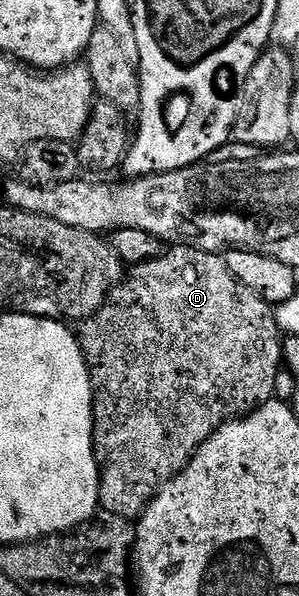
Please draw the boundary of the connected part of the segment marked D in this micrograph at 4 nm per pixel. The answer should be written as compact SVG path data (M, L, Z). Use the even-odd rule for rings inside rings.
M177 244L167 253L161 252L149 261L133 264L124 280L108 295L107 301L92 317L85 317L78 325L80 350L90 371L92 380L92 442L96 462L100 468L99 508L105 513L136 519L148 508L153 497L187 467L200 445L214 435L228 421L246 417L259 405L273 400L276 391L276 377L282 371L282 334L276 322L276 311L267 305L250 287L238 283L226 267L220 253L203 253L188 245Z

